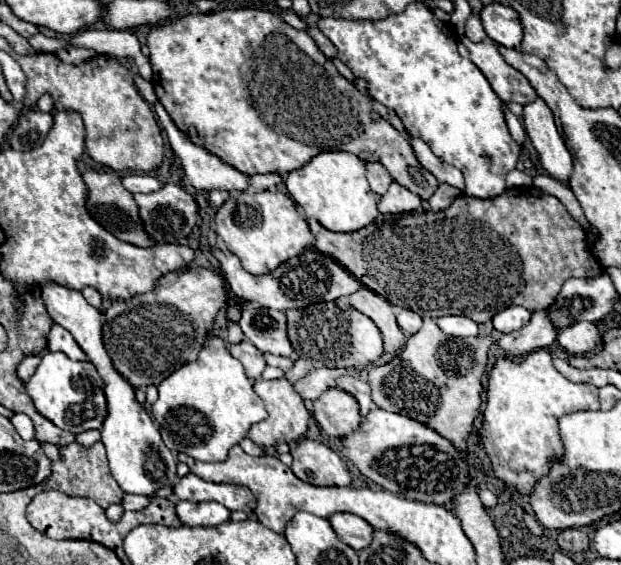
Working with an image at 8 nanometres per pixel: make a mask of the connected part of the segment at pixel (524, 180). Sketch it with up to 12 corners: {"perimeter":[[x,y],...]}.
{"perimeter":[[521,170],[507,174],[507,188],[529,188],[531,176]]}

